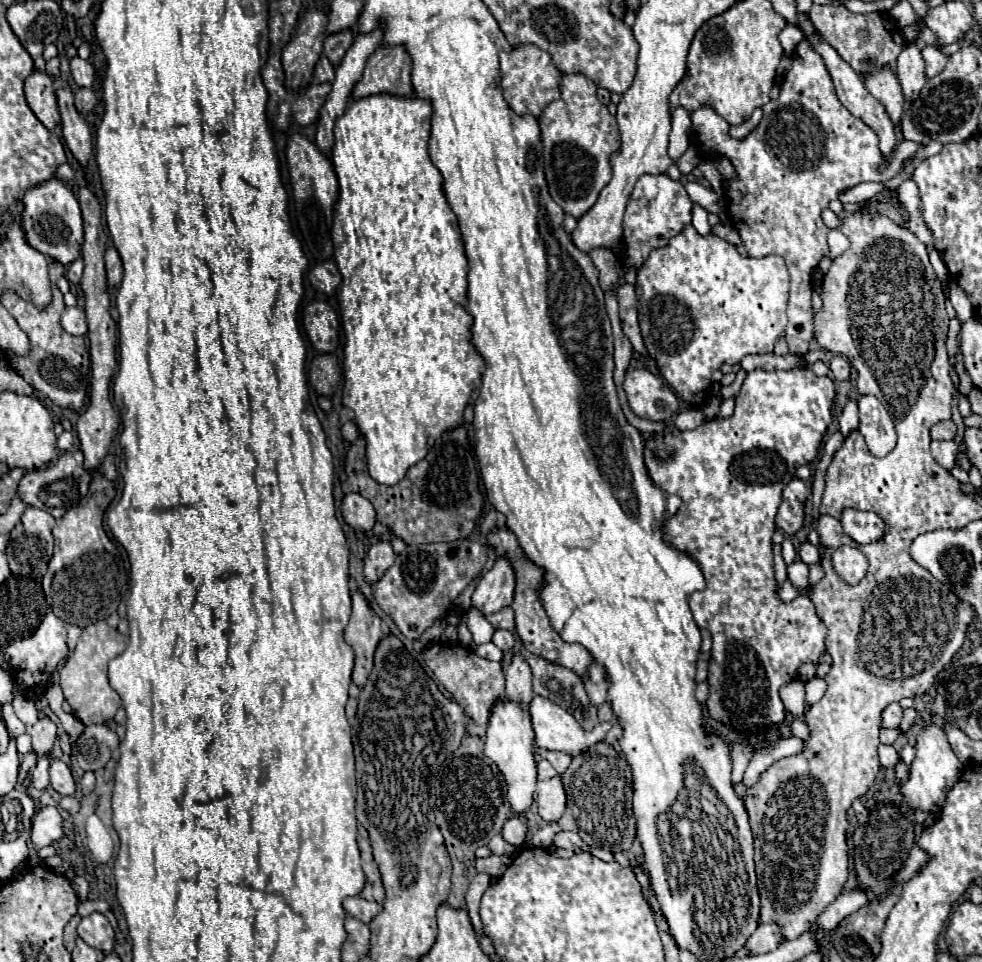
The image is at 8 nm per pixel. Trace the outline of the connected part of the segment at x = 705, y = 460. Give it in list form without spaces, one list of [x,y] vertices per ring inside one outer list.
[[[754,369],[746,375],[736,397],[736,409],[730,417],[712,419],[692,431],[680,431],[676,437],[666,433],[648,439],[644,447],[644,463],[652,481],[682,499],[678,513],[664,525],[664,537],[672,547],[688,551],[706,577],[706,591],[698,591],[690,597],[690,609],[696,625],[708,629],[714,641],[708,673],[708,713],[716,721],[734,727],[744,737],[764,733],[764,729],[784,721],[784,705],[778,697],[778,689],[796,679],[796,671],[802,663],[818,663],[824,653],[826,627],[820,623],[810,597],[798,597],[792,603],[778,599],[772,535],[776,531],[774,517],[782,489],[794,479],[796,469],[808,465],[820,451],[822,437],[832,421],[834,395],[832,379],[818,377],[808,369],[772,373]]]

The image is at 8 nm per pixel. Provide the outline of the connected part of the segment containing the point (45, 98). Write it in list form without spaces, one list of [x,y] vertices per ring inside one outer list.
[[[34,71],[24,81],[24,93],[26,93],[28,107],[38,117],[38,121],[50,131],[54,131],[54,127],[60,123],[60,113],[58,113],[58,103],[54,97],[50,75],[42,71]]]

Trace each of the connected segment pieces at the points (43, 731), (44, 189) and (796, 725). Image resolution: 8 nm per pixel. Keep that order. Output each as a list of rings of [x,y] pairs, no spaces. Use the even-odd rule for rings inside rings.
[[[40,717],[36,725],[28,727],[28,733],[32,737],[32,747],[38,757],[46,755],[56,741],[56,725],[48,717]]]
[[[52,177],[50,181],[44,181],[36,187],[30,187],[24,197],[24,231],[28,235],[28,243],[36,247],[40,253],[52,257],[54,261],[68,265],[80,257],[80,247],[84,241],[82,233],[82,213],[76,195],[72,189],[60,181],[58,177]]]
[[[794,719],[790,723],[790,729],[793,736],[798,737],[802,740],[806,740],[809,737],[809,729],[802,719]]]

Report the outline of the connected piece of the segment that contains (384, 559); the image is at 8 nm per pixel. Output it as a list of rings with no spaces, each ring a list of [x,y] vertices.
[[[378,541],[370,547],[370,551],[364,557],[364,579],[366,583],[376,583],[382,579],[382,575],[392,567],[396,555],[392,551],[392,545],[388,541]]]

